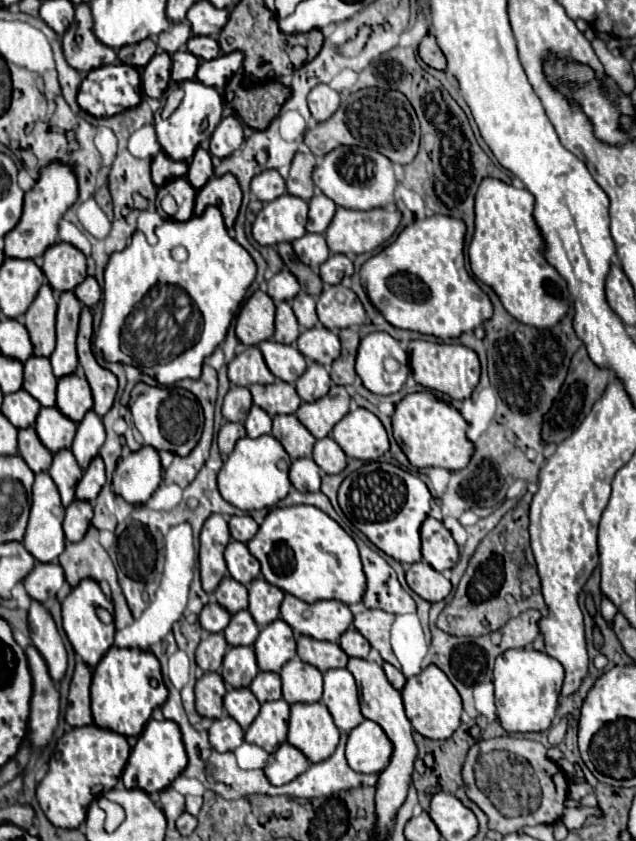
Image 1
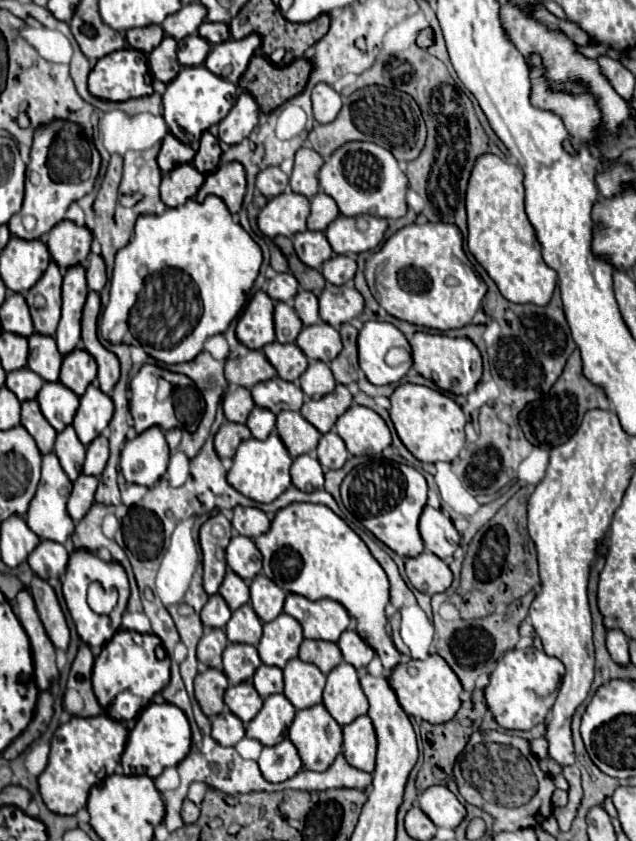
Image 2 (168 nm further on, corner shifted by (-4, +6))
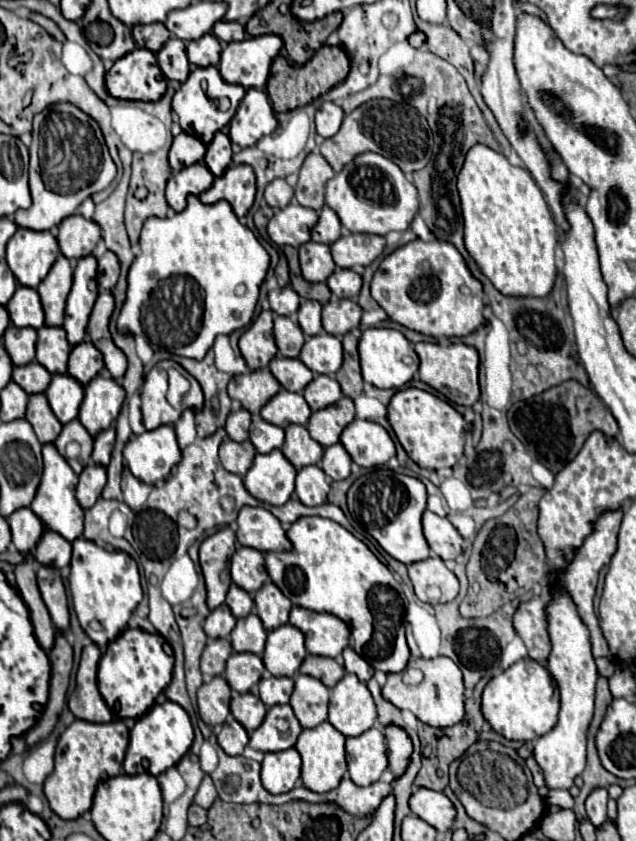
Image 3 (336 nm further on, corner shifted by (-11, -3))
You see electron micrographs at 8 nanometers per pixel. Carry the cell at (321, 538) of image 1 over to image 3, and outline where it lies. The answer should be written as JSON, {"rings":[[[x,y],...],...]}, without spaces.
{"rings":[[[299,518],[289,530],[287,538],[293,544],[289,552],[265,552],[265,566],[271,580],[281,588],[281,592],[295,604],[313,612],[329,612],[341,618],[349,630],[353,640],[353,650],[365,658],[375,670],[381,672],[403,672],[409,660],[409,646],[405,640],[405,596],[401,588],[401,580],[379,562],[379,558],[351,532],[327,518]]]}

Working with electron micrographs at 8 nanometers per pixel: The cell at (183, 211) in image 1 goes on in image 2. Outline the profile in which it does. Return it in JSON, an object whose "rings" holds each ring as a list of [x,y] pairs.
{"rings":[[[192,163],[178,165],[178,169],[162,175],[160,197],[168,207],[184,205],[188,199],[194,199],[198,189],[202,187],[204,175],[194,169]]]}

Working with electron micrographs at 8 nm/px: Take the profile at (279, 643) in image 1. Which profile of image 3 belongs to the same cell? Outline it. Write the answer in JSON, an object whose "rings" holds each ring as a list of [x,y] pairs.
{"rings":[[[291,624],[271,630],[267,636],[263,664],[273,676],[293,676],[307,656],[303,634]]]}

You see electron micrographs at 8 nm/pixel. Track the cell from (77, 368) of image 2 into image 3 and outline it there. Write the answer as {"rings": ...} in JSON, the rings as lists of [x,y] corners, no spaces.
{"rings":[[[81,342],[81,344],[73,346],[73,350],[69,354],[67,372],[73,378],[77,378],[81,384],[91,382],[103,368],[105,368],[103,354],[91,342]]]}

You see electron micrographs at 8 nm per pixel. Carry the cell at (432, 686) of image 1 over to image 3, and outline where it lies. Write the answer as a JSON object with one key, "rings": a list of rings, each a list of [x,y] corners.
{"rings":[[[437,656],[431,660],[411,658],[411,668],[419,668],[423,672],[423,682],[415,686],[407,686],[401,682],[401,674],[387,674],[387,682],[381,686],[381,696],[401,710],[411,710],[421,722],[437,728],[453,726],[461,722],[463,710],[463,674],[457,664],[447,656]]]}

